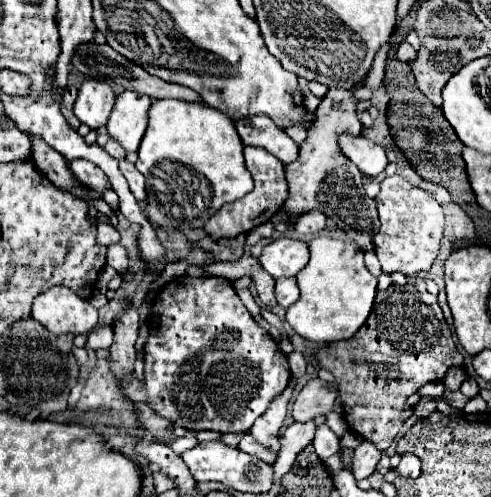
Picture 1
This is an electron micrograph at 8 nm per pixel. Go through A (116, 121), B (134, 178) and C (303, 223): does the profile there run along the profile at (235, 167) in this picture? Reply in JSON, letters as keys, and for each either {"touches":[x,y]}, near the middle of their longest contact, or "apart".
{"A":{"touches":[146,125]},"B":{"touches":[144,178]},"C":"apart"}

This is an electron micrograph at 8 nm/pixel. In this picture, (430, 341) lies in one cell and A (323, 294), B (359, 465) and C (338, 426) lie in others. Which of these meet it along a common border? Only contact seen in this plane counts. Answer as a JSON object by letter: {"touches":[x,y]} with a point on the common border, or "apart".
{"A":{"touches":[358,329]},"B":{"touches":[373,443]},"C":{"touches":[344,421]}}

